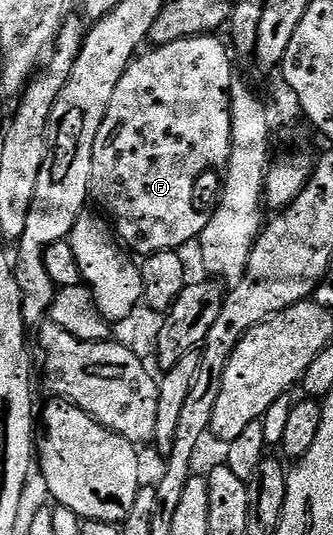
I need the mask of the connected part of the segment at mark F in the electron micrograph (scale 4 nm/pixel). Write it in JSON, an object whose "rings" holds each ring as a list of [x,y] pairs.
{"rings":[[[217,36],[180,38],[171,44],[153,46],[150,49],[150,54],[142,53],[133,59],[132,64],[127,68],[127,72],[123,72],[123,80],[119,80],[119,88],[115,88],[115,96],[111,96],[107,116],[103,120],[103,124],[99,128],[99,136],[95,140],[91,194],[95,202],[97,198],[98,204],[102,206],[100,209],[107,215],[118,239],[134,255],[148,256],[155,252],[180,251],[181,246],[187,245],[188,242],[196,243],[200,239],[201,233],[204,232],[207,214],[197,207],[197,185],[200,184],[201,177],[208,170],[213,170],[216,166],[221,168],[226,165],[232,148],[232,108],[229,102],[229,93],[231,92],[235,68],[233,68],[232,60],[229,59],[229,54],[231,55],[230,47],[226,43],[225,46],[217,39]]]}

